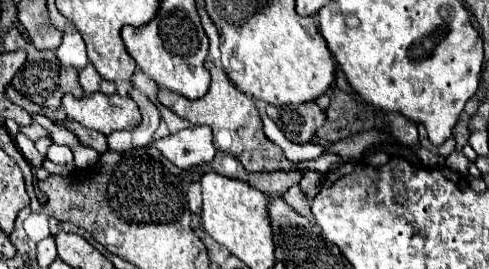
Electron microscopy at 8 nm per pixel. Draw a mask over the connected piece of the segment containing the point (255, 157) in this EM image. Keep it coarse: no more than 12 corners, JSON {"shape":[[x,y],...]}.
{"shape":[[208,60],[204,98],[160,88],[158,102],[210,126],[216,150],[248,172],[340,168],[342,158],[290,162],[262,132],[254,98]]}

